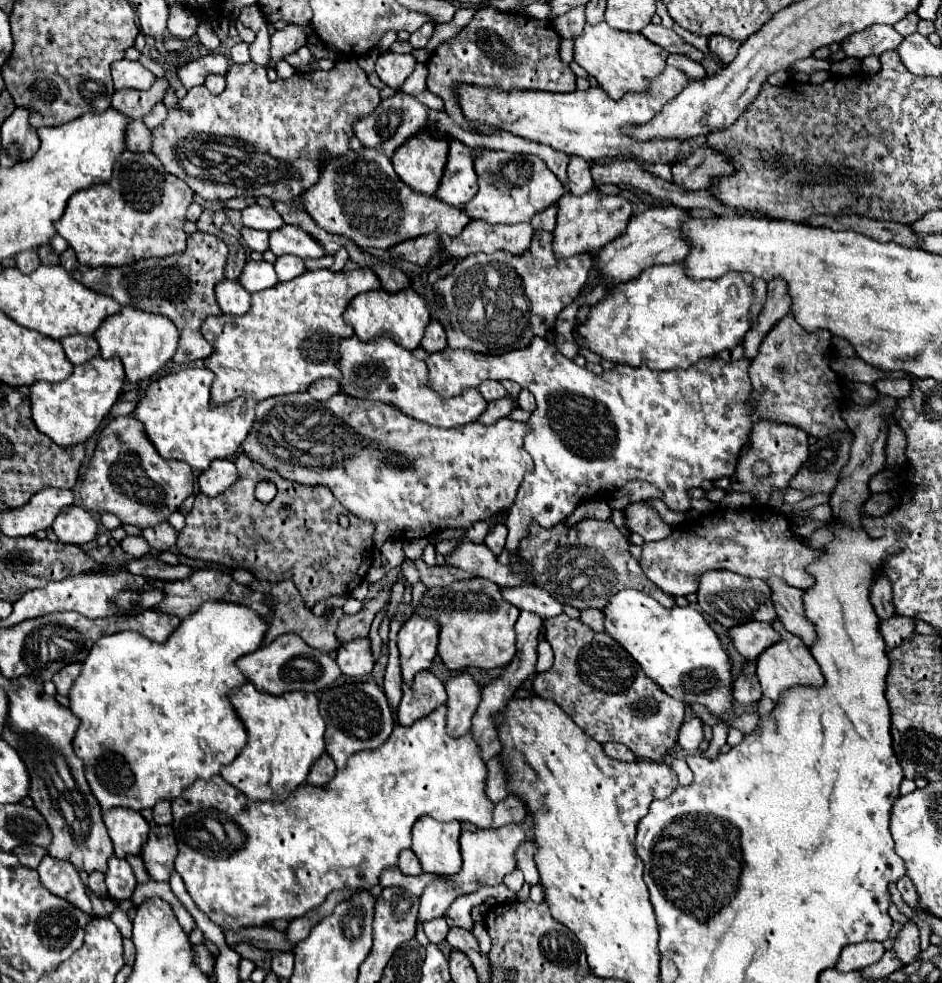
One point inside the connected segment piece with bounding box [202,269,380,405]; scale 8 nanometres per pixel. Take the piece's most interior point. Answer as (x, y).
(289, 338)

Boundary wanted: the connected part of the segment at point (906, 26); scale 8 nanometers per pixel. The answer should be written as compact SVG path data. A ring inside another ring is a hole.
M910 13L910 15L908 15L908 17L904 17L900 23L896 23L896 25L894 25L894 29L896 29L900 35L908 37L908 35L916 33L916 23L918 23L918 15Z

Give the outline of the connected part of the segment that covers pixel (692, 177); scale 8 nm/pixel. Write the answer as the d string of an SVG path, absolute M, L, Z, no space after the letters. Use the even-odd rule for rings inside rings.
M698 147L690 157L672 165L672 183L688 191L698 191L708 189L714 177L732 175L732 171L734 167L724 155L708 147Z

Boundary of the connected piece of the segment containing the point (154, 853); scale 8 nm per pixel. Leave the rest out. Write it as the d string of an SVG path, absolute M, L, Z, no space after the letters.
M170 825L152 827L148 841L144 843L144 849L140 853L150 879L168 881L174 871L176 853L178 847L174 839L174 829Z

